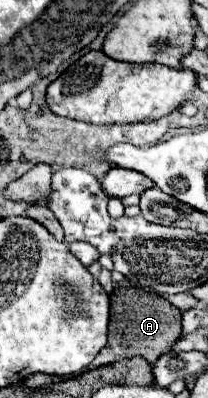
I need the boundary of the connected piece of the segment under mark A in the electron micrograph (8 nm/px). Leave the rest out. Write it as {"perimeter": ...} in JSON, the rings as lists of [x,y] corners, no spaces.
{"perimeter":[[[119,286],[117,290],[111,292],[111,320],[109,320],[107,346],[97,354],[97,358],[87,366],[87,370],[133,356],[141,356],[149,364],[153,364],[159,356],[171,350],[171,346],[179,340],[179,336],[181,336],[181,312],[173,304],[141,288]]]}

